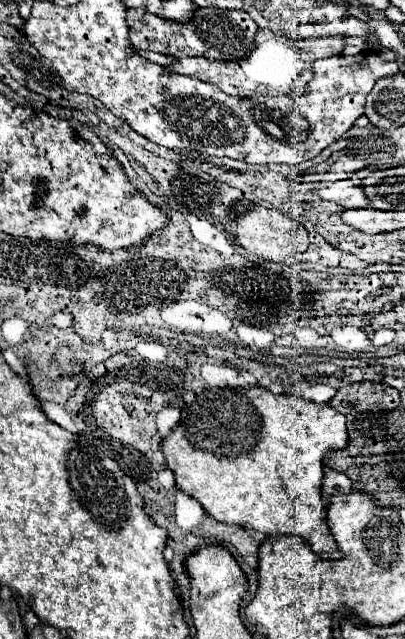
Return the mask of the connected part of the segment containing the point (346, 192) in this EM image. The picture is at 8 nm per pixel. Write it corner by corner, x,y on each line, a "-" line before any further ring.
351,180
333,182
327,188
319,188
317,194
323,200
333,200
341,204
343,208
369,208
371,200
367,200
367,194
361,190
361,186
353,184

